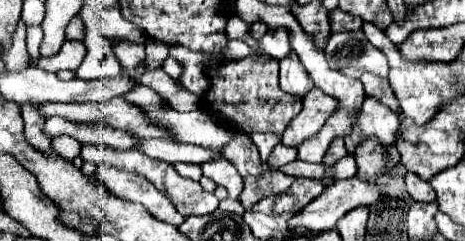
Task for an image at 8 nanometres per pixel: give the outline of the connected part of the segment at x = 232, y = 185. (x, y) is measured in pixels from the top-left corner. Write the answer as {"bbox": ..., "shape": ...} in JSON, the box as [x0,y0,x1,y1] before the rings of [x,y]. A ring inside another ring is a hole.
{"bbox":[201,156,243,200],"shape":[[[225,156],[215,158],[215,162],[205,162],[201,168],[203,168],[203,176],[211,178],[217,186],[225,186],[229,190],[229,198],[233,200],[239,198],[243,190],[243,178]]]}

